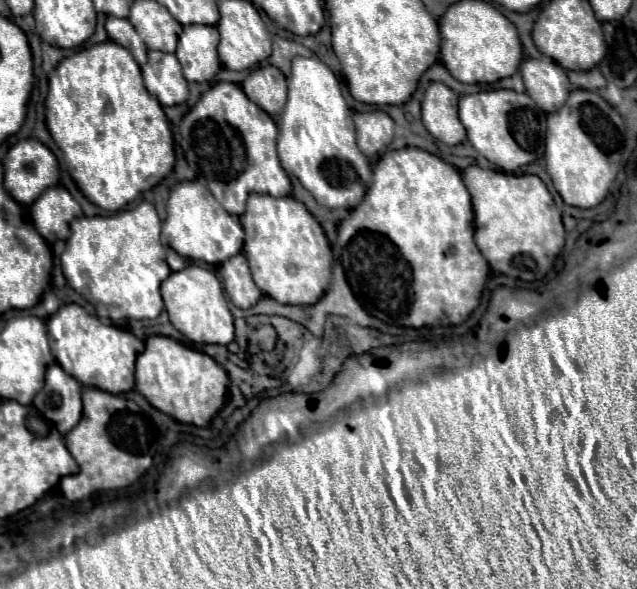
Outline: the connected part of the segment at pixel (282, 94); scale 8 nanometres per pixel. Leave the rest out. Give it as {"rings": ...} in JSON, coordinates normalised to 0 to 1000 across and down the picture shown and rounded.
{"rings":[[[427,110],[408,114],[396,121],[377,148],[389,168],[396,168],[396,175],[402,175],[421,195],[430,199],[443,192],[449,175],[449,131],[440,124],[440,117]]]}

